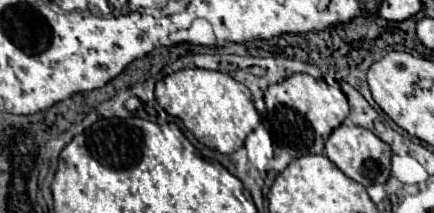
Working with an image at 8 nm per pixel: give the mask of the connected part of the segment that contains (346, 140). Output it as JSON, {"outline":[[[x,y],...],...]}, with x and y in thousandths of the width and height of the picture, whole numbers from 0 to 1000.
{"outline":[[[783,587],[765,615],[765,634],[751,662],[751,728],[756,746],[806,840],[825,850],[829,869],[848,878],[862,859],[885,869],[899,831],[899,690],[871,653],[853,606],[820,596],[820,587]]]}

